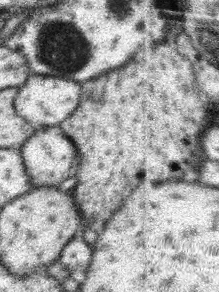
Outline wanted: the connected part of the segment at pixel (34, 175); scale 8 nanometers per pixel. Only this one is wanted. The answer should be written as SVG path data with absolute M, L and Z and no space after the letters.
M60 126L35 127L35 132L21 145L26 173L31 183L36 187L57 187L67 179L75 177L78 171L80 156L71 138L63 133Z

